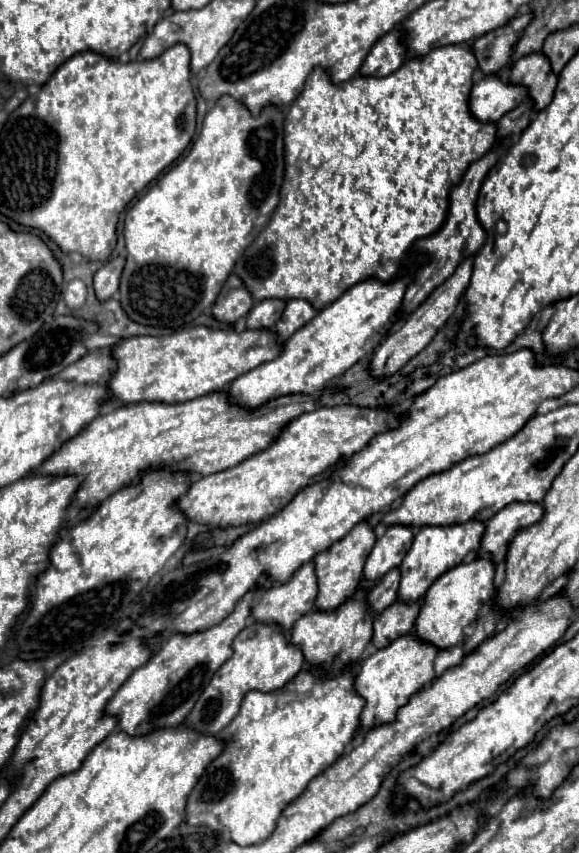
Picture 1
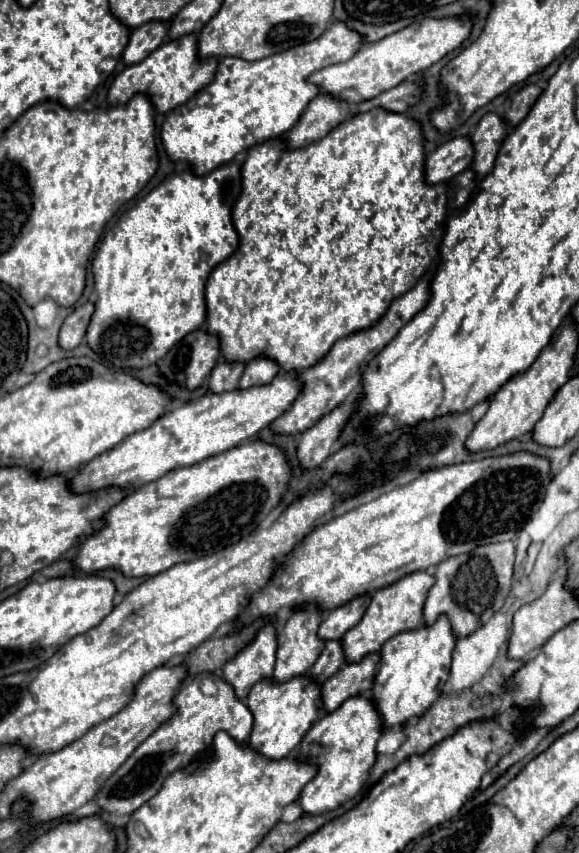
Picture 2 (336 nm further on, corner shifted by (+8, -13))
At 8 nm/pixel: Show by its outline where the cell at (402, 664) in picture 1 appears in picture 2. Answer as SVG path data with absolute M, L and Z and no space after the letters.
M348 698L338 710L318 718L310 732L302 738L298 760L314 764L318 768L314 780L310 780L300 798L296 800L306 816L318 816L336 810L346 800L352 800L368 780L368 772L376 760L376 742L382 734L382 720L378 710L368 698Z

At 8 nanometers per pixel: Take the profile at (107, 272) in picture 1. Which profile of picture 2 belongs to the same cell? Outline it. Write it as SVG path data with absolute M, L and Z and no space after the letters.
M86 302L80 308L76 308L62 324L60 336L58 336L58 346L62 350L72 350L76 348L84 336L86 336L86 324L90 322L90 316L94 312L94 304Z

